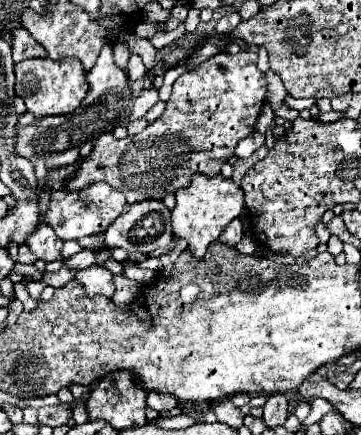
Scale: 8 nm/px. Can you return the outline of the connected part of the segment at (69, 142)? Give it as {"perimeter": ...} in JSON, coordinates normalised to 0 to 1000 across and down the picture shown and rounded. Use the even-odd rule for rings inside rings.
{"perimeter":[[[288,108],[260,159],[238,177],[244,214],[227,241],[194,264],[94,274],[94,264],[66,260],[50,274],[50,338],[44,347],[72,361],[100,393],[105,411],[127,407],[127,393],[150,384],[177,384],[205,375],[222,352],[222,333],[238,324],[266,324],[277,310],[316,301],[327,287],[343,287],[366,251],[366,200],[355,191],[349,163],[316,149],[310,108]]]}

